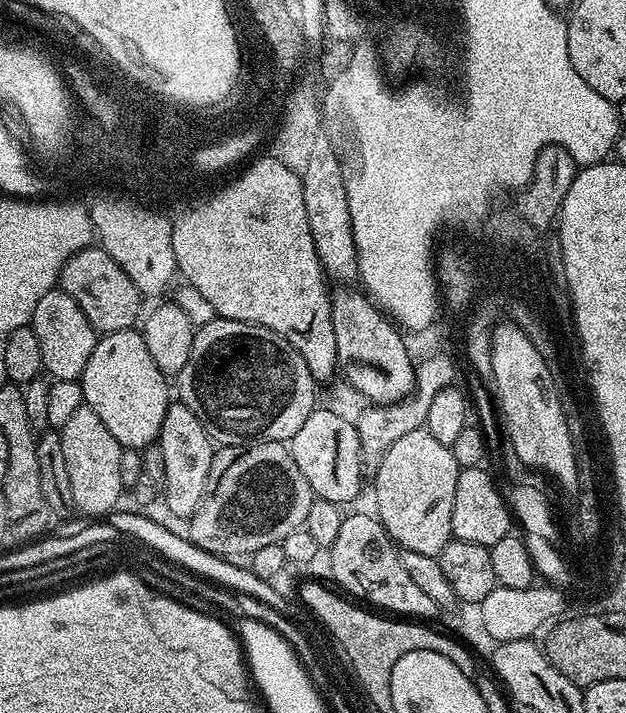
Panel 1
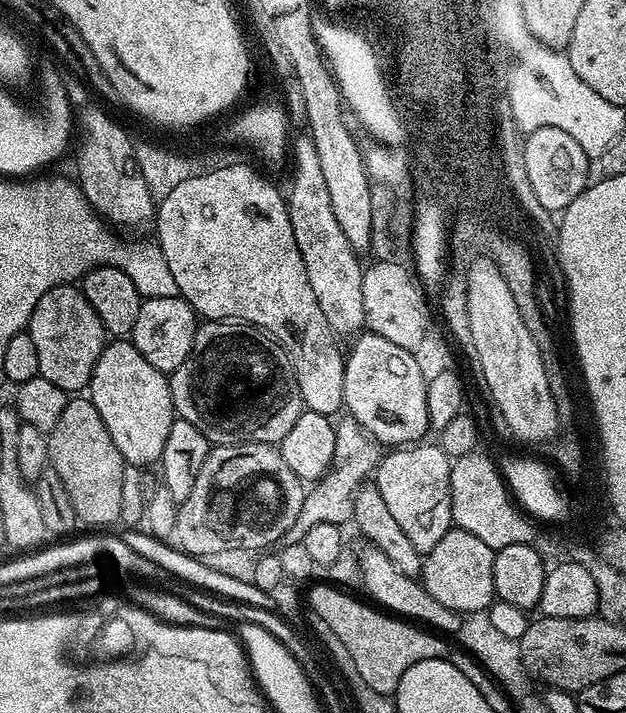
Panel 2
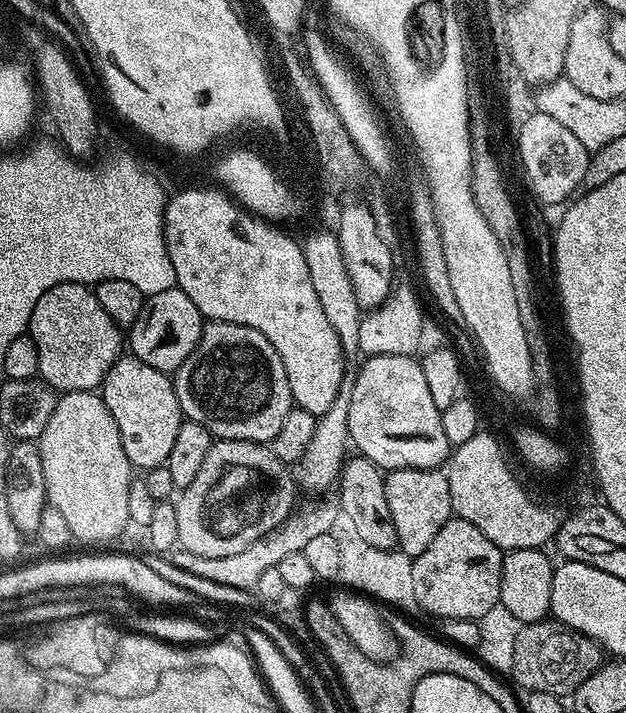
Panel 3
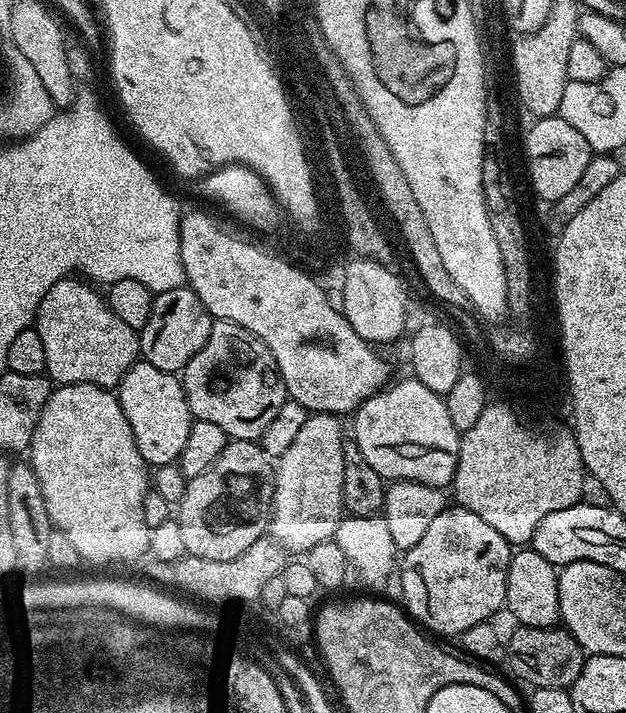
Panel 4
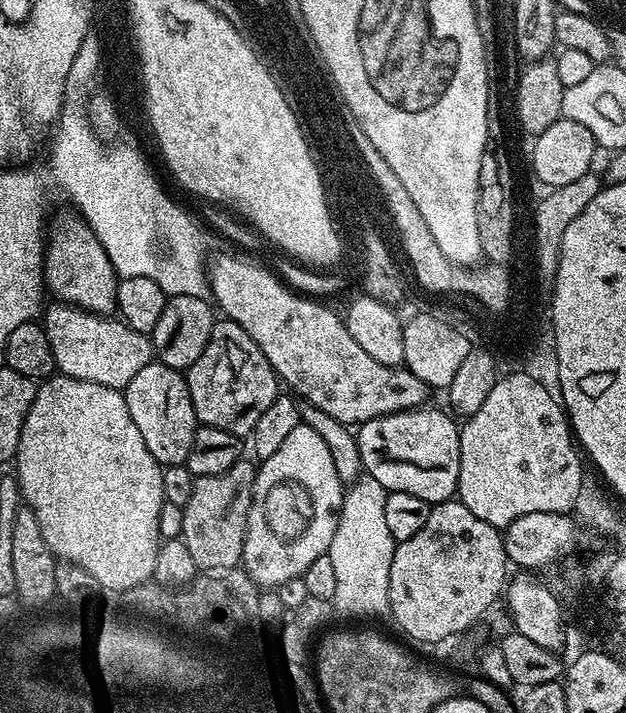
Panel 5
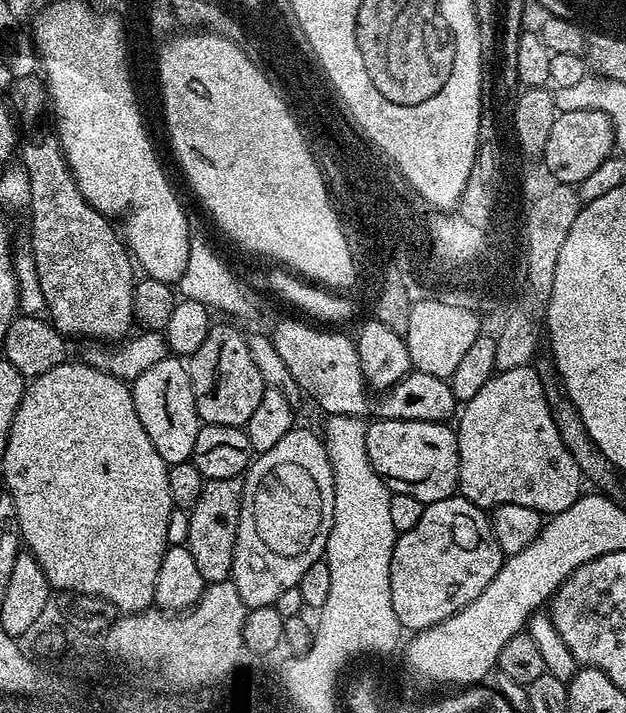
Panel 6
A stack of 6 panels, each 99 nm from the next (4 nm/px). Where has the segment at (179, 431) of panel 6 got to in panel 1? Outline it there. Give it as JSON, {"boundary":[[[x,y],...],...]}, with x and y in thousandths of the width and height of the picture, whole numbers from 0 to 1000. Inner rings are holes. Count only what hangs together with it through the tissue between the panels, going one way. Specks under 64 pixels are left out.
{"boundary":[[[208,459],[165,467],[155,475],[150,496],[144,496],[144,508],[137,508],[137,519],[125,537],[134,548],[137,571],[163,586],[169,603],[182,609],[193,630],[228,631],[254,619],[259,586],[265,586],[272,565],[272,533],[246,513],[246,502],[240,502],[240,491],[233,491],[228,464]]]}

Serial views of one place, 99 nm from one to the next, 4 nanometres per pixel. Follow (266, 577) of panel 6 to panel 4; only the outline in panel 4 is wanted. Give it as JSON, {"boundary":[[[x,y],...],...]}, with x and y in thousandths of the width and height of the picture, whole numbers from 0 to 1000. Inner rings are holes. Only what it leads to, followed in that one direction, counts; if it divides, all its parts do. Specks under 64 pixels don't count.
{"boundary":[[[535,579],[495,581],[462,630],[442,644],[428,746],[433,756],[463,777],[490,777],[508,762],[532,756],[548,728],[545,684],[551,616],[542,589]]]}

